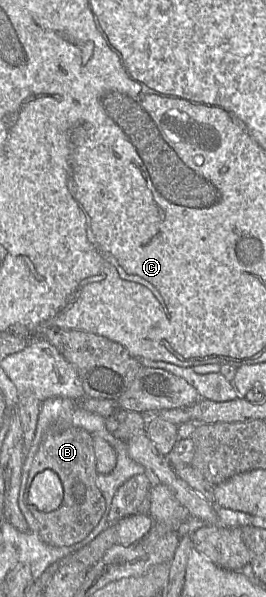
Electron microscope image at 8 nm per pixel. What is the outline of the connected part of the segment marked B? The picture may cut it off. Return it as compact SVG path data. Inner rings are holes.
M67 422L50 425L42 437L34 456L26 486L34 477L50 469L56 473L63 487L63 500L58 509L49 513L32 511L39 527L39 536L47 545L68 547L81 542L98 525L105 513L106 501L97 487L96 457L92 435L83 428L73 427Z

